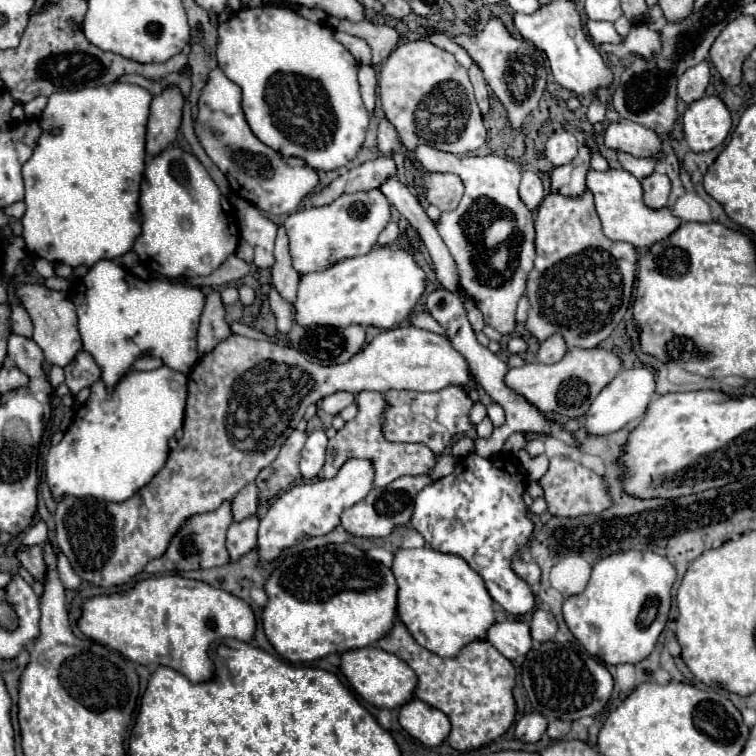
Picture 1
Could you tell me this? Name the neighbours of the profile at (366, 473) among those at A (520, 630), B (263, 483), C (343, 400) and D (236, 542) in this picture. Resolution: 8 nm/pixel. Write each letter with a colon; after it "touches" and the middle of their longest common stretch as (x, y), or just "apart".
A: apart
B: touches (283, 491)
C: apart
D: touches (257, 533)

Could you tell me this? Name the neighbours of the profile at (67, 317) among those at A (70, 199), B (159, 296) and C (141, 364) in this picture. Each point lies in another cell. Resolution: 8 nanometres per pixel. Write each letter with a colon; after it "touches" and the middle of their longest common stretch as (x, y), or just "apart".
A: apart
B: touches (77, 320)
C: apart

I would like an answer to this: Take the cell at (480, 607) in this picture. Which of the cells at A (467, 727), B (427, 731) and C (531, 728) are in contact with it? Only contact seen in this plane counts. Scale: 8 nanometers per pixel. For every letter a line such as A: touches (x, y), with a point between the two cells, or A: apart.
A: touches (431, 650)
B: apart
C: apart

